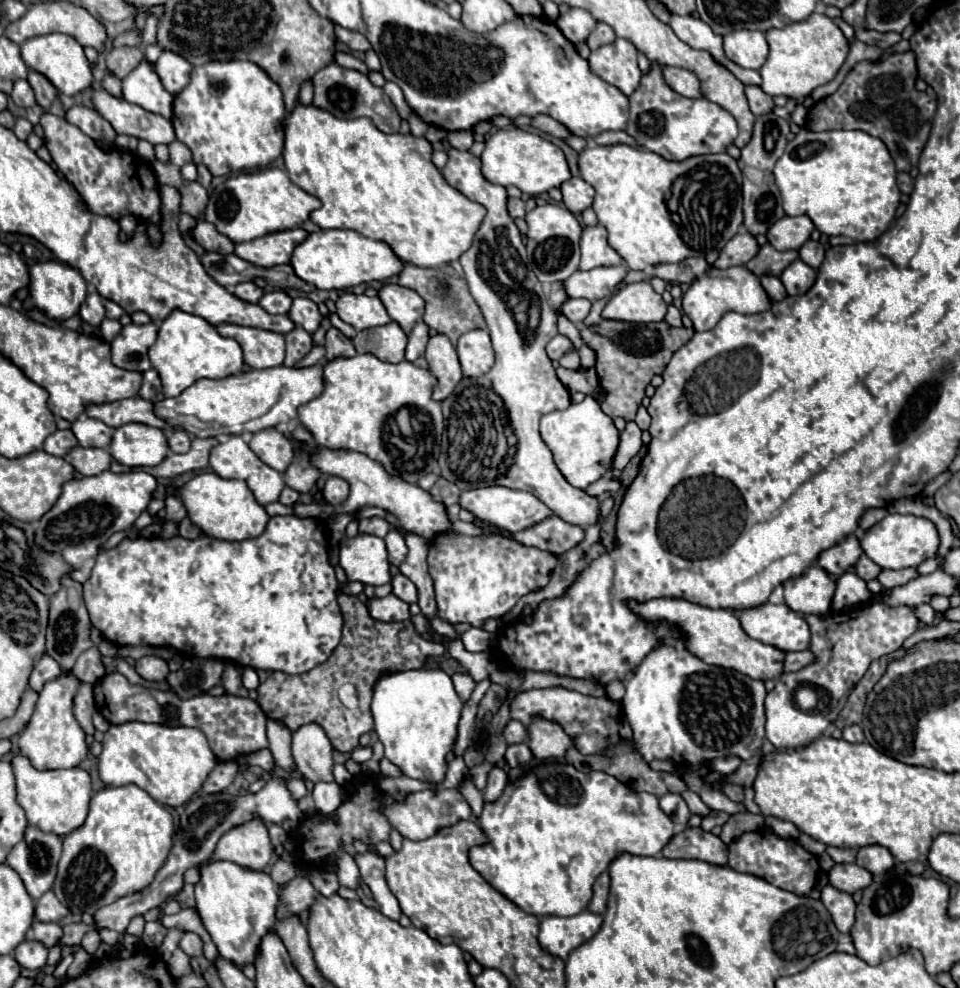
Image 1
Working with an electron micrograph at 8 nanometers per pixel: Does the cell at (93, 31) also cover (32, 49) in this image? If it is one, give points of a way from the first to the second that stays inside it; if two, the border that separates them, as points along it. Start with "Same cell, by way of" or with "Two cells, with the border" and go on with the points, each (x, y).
Two cells, with the border (47, 35), (54, 33), (68, 34), (73, 36), (84, 47)

